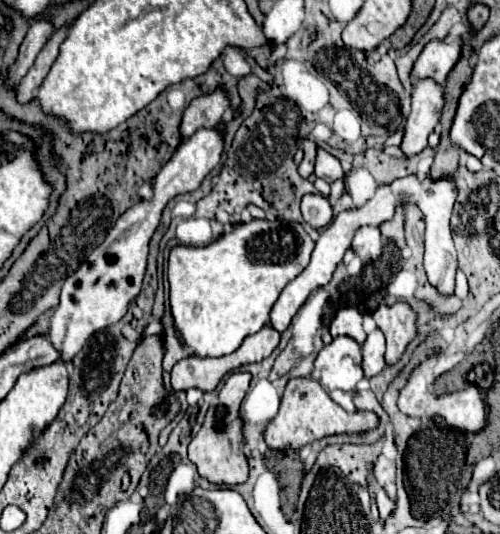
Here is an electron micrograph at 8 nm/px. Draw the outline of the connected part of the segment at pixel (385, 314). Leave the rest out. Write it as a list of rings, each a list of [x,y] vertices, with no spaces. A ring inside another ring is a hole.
[[[396,301],[394,305],[380,303],[372,317],[388,341],[386,365],[398,363],[400,357],[404,355],[408,343],[418,335],[416,311],[404,301]]]

